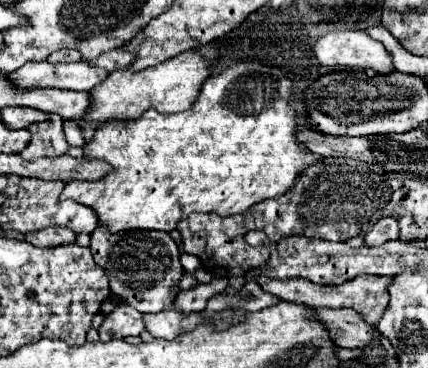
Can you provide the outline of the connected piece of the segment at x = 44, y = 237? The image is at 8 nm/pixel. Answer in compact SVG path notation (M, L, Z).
M48 227L44 231L34 231L34 233L26 233L24 239L32 245L38 247L46 247L46 245L66 245L72 243L76 239L74 231L70 229L62 229L62 227Z

